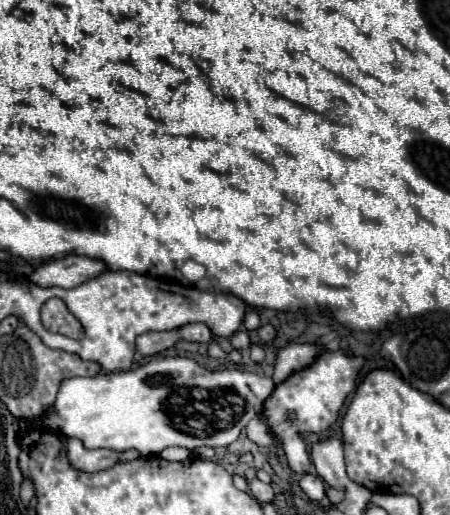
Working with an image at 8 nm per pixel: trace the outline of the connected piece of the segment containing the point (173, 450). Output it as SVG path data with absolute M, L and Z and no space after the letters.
M166 447L162 453L160 453L162 459L166 461L184 461L190 457L190 451L188 449L182 449L182 447Z

